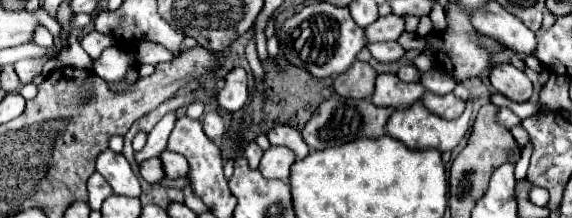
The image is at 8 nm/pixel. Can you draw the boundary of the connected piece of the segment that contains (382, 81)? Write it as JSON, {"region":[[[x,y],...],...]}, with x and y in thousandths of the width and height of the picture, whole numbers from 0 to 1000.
{"region":[[[661,339],[657,413],[650,431],[650,468],[657,486],[685,486],[685,495],[713,495],[741,431],[741,394],[734,376],[710,385],[692,339]]]}

